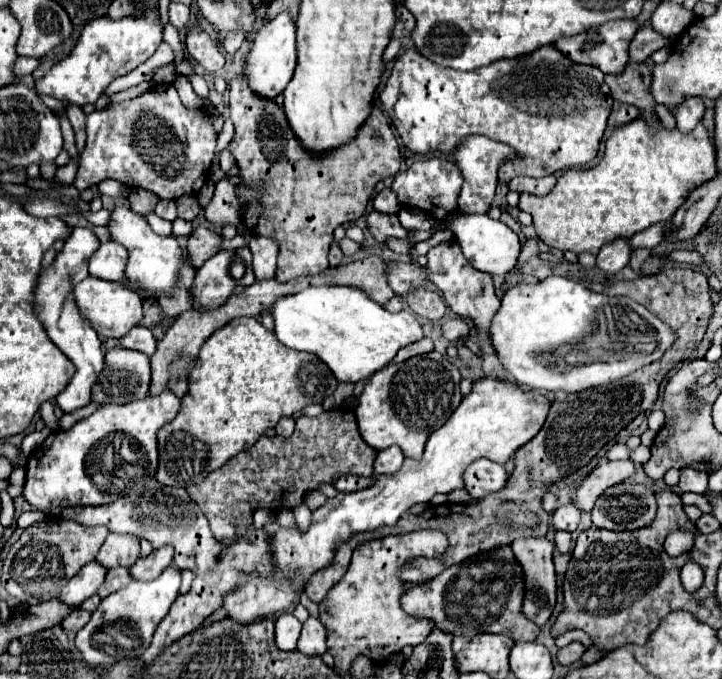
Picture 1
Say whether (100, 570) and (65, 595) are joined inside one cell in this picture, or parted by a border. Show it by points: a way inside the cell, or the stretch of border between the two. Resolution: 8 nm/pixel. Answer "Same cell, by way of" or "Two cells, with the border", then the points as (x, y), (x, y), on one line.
Same cell, by way of (83, 585)

